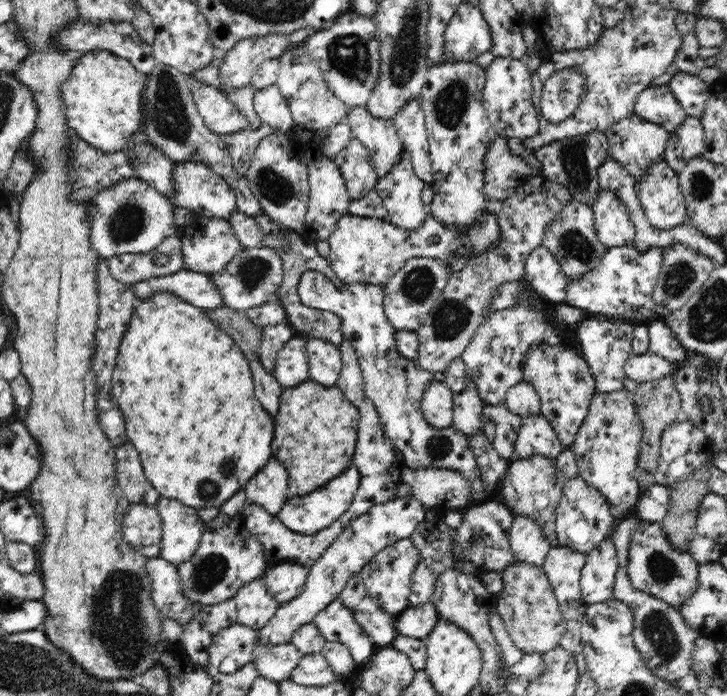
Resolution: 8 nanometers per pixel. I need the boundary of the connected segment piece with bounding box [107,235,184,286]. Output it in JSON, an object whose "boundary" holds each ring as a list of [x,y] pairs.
{"boundary":[[[168,236],[156,248],[142,254],[122,253],[107,258],[112,278],[128,286],[181,271],[181,238]]]}

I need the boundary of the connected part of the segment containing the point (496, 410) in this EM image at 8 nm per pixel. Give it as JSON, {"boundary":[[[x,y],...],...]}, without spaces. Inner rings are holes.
{"boundary":[[[504,403],[494,407],[485,404],[483,433],[502,459],[509,461],[514,459],[515,442],[521,425],[522,418],[512,415]]]}

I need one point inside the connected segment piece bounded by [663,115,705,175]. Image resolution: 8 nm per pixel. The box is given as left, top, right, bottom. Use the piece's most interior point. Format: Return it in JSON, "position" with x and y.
{"position":[688,141]}

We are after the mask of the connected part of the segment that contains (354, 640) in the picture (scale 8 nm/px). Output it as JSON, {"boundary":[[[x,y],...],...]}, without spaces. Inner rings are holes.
{"boundary":[[[339,598],[321,610],[314,623],[327,641],[345,644],[359,666],[370,660],[379,648]]]}

